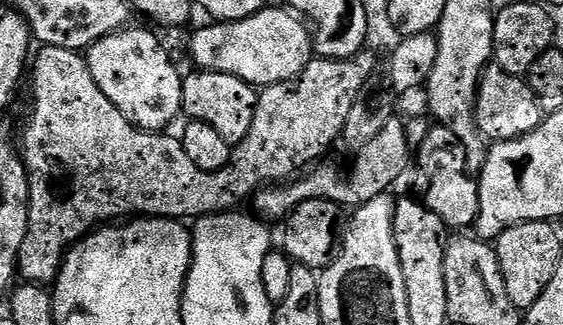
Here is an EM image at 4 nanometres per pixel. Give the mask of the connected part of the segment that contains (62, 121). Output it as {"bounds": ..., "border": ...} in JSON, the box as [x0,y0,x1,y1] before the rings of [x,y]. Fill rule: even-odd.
{"bounds":[18,46,375,286],"border":[[[61,46],[40,47],[34,53],[33,63],[29,68],[31,117],[28,118],[27,125],[23,128],[23,140],[21,136],[21,157],[24,170],[27,172],[27,181],[29,182],[29,226],[25,234],[25,242],[19,251],[18,275],[20,277],[23,276],[22,279],[29,284],[38,284],[40,286],[54,285],[59,278],[59,270],[63,266],[63,261],[69,249],[78,244],[84,236],[96,231],[96,229],[106,225],[108,222],[119,222],[124,218],[162,218],[164,220],[187,222],[187,219],[190,221],[192,218],[200,216],[214,216],[216,212],[230,212],[238,209],[240,207],[239,203],[242,200],[250,201],[255,193],[264,186],[290,181],[300,170],[322,161],[326,157],[323,155],[330,150],[331,143],[335,139],[338,141],[342,137],[343,127],[349,118],[349,110],[353,110],[353,106],[360,103],[362,96],[359,95],[362,94],[363,87],[370,82],[371,75],[374,72],[375,56],[371,53],[371,50],[359,52],[351,57],[350,60],[312,59],[311,63],[307,65],[307,69],[301,74],[297,74],[292,80],[286,80],[280,84],[271,84],[259,92],[259,101],[255,107],[253,126],[249,126],[249,134],[246,138],[241,143],[234,145],[231,153],[231,163],[226,164],[218,172],[201,172],[197,166],[193,166],[193,162],[189,162],[189,154],[185,154],[182,139],[175,137],[174,140],[173,137],[167,136],[171,134],[144,132],[143,129],[136,128],[134,124],[131,124],[123,117],[121,110],[117,110],[117,106],[113,106],[113,102],[109,102],[109,98],[105,98],[105,94],[101,94],[101,86],[97,86],[97,82],[93,82],[93,74],[87,65],[86,55],[73,50],[61,50]]]}

